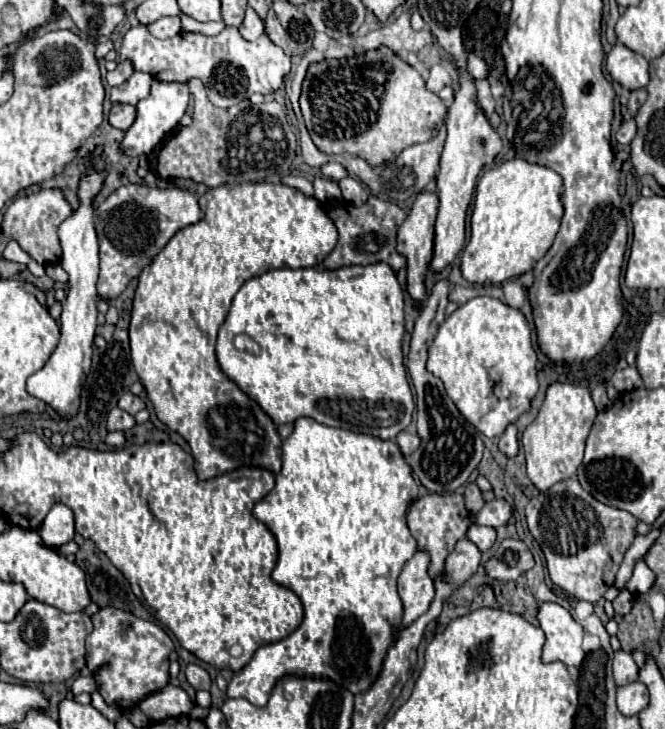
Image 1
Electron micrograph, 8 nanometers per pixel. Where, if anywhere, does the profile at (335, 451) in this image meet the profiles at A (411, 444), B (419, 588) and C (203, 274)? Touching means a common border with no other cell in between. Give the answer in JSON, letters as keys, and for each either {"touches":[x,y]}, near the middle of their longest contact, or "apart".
{"A":{"touches":[400,448]},"B":{"touches":[398,591]},"C":{"touches":[280,457]}}

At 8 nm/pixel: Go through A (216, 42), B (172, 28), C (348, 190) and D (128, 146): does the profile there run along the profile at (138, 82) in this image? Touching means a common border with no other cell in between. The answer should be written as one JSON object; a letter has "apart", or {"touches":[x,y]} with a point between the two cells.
{"A":{"touches":[145,72]},"B":"apart","C":"apart","D":{"touches":[147,96]}}

